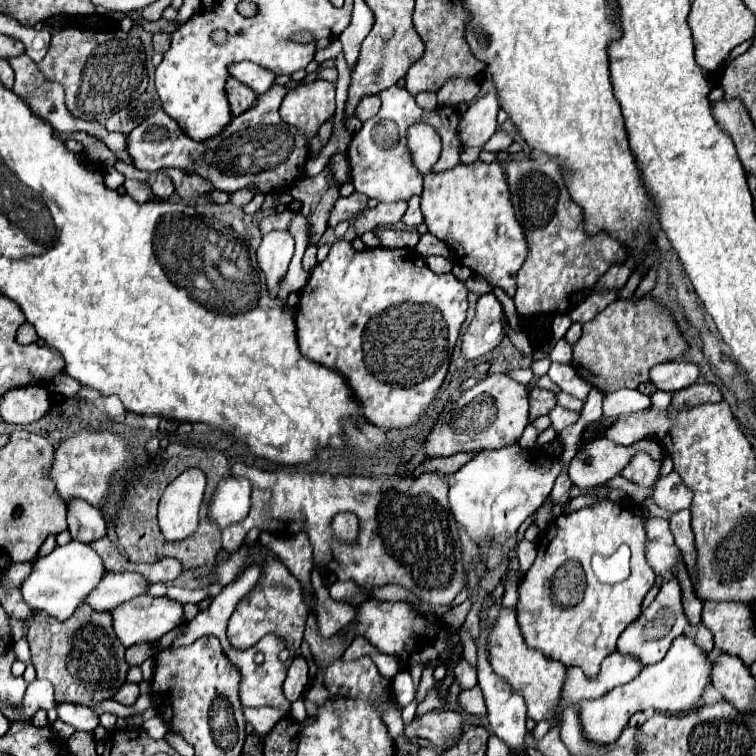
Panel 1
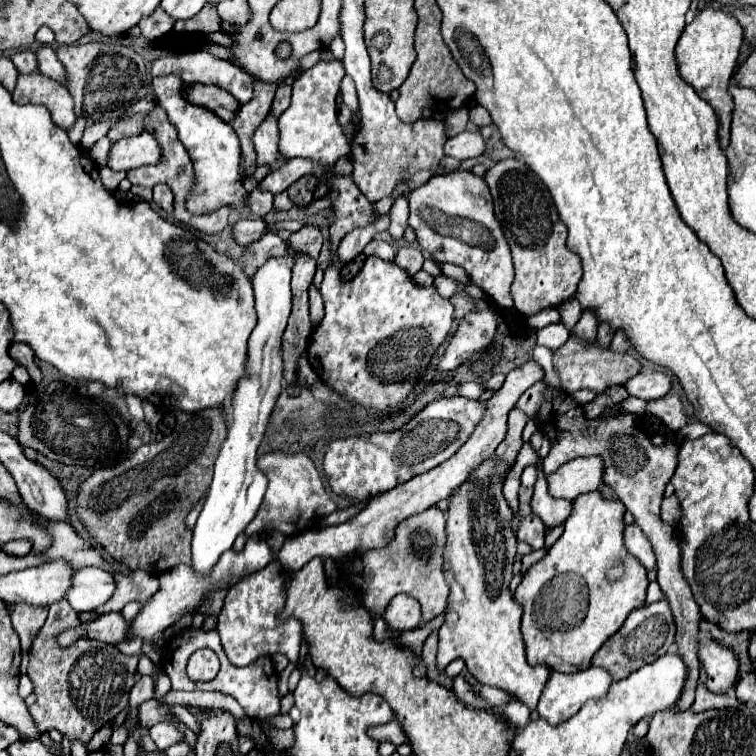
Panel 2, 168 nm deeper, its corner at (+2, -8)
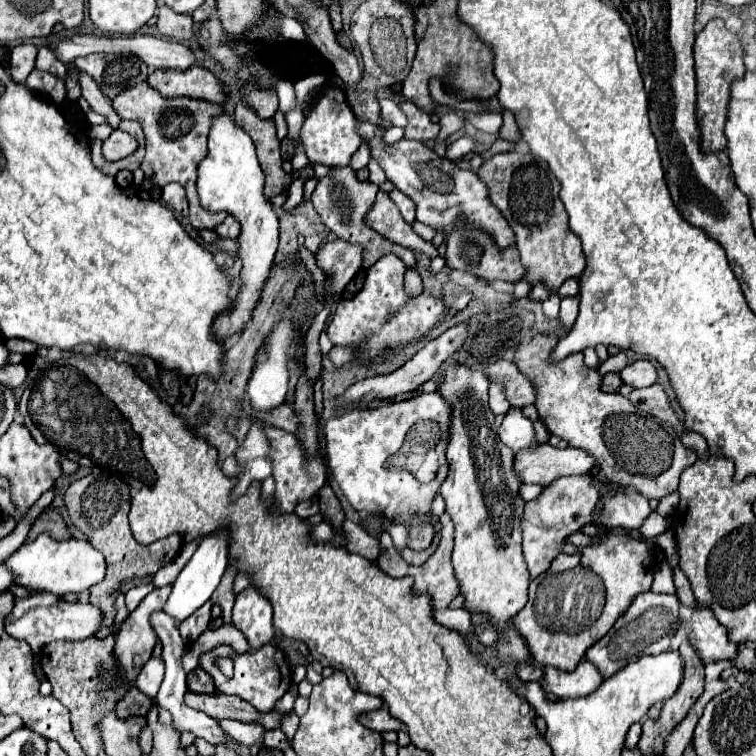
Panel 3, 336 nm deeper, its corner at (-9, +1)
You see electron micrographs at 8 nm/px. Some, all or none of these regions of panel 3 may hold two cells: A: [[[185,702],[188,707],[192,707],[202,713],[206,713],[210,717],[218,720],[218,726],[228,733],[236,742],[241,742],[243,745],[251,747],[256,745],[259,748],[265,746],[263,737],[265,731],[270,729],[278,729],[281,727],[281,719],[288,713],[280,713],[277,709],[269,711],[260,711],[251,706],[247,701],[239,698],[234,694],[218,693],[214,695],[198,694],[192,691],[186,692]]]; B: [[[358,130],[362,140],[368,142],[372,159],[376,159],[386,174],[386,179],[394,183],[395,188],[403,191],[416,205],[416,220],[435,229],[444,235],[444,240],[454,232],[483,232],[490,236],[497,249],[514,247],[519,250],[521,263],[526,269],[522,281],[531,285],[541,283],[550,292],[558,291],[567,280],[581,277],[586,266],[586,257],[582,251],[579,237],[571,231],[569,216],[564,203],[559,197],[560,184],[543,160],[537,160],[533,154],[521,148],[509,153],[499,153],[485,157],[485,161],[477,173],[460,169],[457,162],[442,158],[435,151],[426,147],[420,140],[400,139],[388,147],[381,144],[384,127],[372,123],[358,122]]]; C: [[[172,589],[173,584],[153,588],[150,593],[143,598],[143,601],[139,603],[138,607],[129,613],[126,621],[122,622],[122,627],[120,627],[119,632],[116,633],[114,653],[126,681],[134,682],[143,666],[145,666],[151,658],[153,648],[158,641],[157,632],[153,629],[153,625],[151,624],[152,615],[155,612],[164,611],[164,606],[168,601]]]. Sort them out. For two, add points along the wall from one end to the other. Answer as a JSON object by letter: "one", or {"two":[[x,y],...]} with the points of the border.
{"A":{"two":[[218,720],[234,718],[245,722],[258,722],[266,730]]},"B":{"two":[[477,173],[488,189],[494,206],[513,231],[515,237],[514,245]]},"C":"one"}

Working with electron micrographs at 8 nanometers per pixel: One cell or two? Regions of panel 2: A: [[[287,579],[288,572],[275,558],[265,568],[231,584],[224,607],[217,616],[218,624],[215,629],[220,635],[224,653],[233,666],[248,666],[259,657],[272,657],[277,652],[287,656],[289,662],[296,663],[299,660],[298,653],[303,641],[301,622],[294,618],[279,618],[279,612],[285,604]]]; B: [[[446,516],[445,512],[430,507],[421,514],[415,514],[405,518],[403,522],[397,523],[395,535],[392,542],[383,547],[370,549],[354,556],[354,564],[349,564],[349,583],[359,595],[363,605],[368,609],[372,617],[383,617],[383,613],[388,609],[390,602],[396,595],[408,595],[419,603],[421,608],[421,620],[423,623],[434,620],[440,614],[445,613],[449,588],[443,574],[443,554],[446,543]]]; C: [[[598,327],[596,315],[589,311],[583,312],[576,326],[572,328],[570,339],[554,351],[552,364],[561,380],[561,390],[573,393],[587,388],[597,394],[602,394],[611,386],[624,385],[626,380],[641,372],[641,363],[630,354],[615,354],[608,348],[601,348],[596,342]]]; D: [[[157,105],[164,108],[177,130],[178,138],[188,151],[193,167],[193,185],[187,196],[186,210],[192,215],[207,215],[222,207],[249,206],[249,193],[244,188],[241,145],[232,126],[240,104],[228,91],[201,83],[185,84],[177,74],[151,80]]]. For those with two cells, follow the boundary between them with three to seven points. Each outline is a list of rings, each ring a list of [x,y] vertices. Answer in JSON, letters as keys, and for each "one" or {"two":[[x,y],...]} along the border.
{"A":"one","B":"one","C":{"two":[[571,335],[582,338],[586,342],[595,341]]},"D":{"two":[[187,85],[182,91],[182,96],[186,100],[195,105],[206,107],[230,123]]}}

